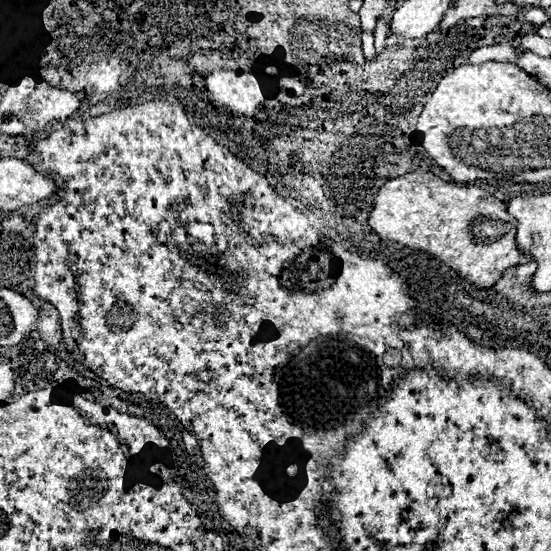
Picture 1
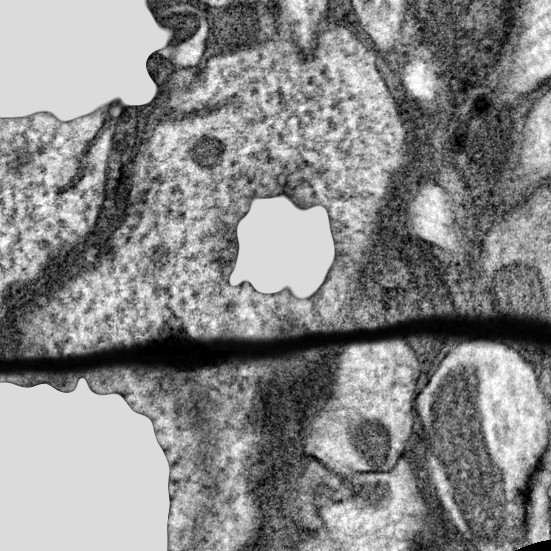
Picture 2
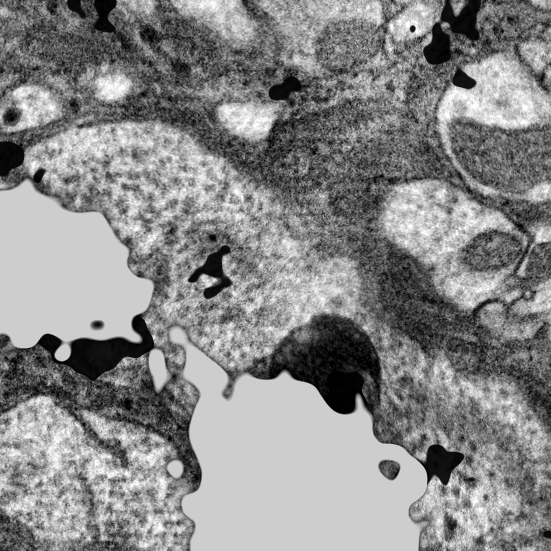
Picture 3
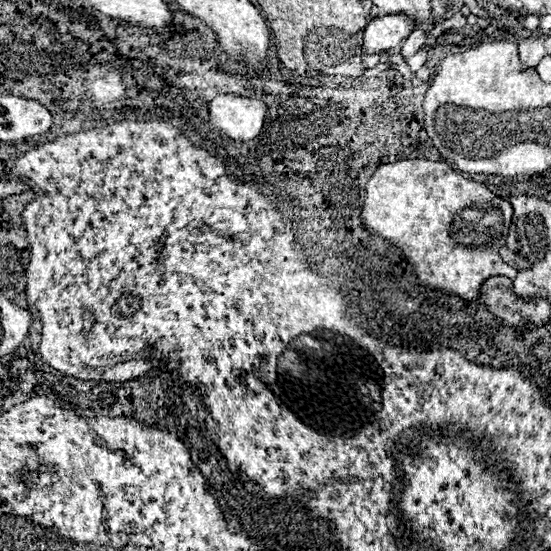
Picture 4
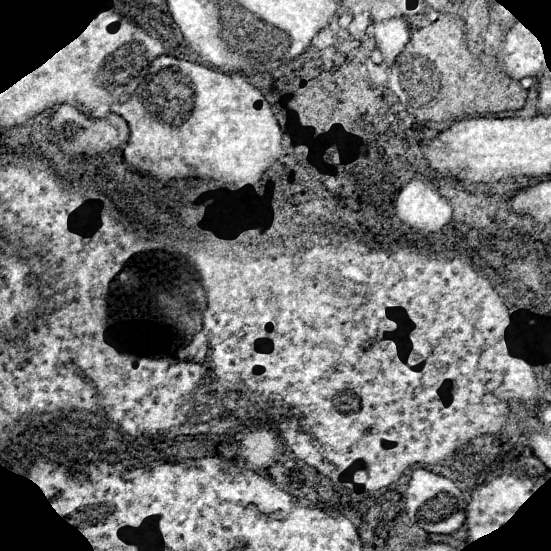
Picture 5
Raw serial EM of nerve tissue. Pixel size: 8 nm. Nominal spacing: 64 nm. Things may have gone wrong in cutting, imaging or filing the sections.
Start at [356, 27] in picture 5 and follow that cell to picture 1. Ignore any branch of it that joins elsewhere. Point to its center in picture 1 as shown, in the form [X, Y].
[462, 9]

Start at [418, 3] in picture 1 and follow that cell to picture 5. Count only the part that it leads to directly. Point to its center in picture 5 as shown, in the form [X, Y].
[390, 37]

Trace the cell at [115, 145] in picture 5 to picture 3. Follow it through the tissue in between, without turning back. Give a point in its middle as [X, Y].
[494, 316]

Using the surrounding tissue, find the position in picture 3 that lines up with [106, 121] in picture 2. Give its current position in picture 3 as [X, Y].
[70, 411]

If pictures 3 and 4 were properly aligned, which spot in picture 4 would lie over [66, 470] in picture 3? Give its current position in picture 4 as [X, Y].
[76, 470]

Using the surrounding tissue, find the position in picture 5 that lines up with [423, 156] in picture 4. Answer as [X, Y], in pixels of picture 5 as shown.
[260, 89]

